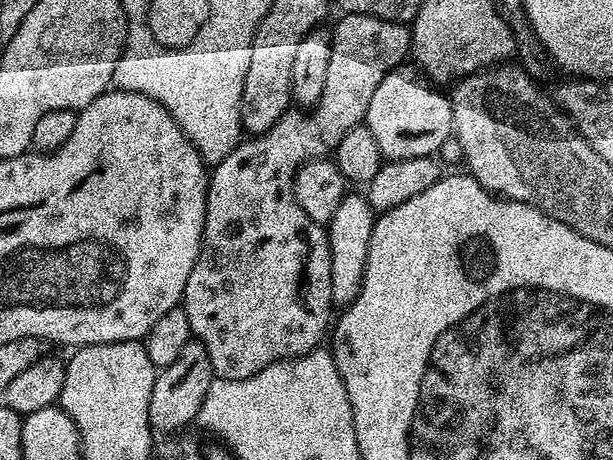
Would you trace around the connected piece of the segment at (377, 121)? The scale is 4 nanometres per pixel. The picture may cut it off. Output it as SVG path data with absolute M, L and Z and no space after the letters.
M401 64L375 89L367 106L364 125L379 143L382 159L411 160L436 155L453 134L453 104L448 93L440 94L420 69Z

